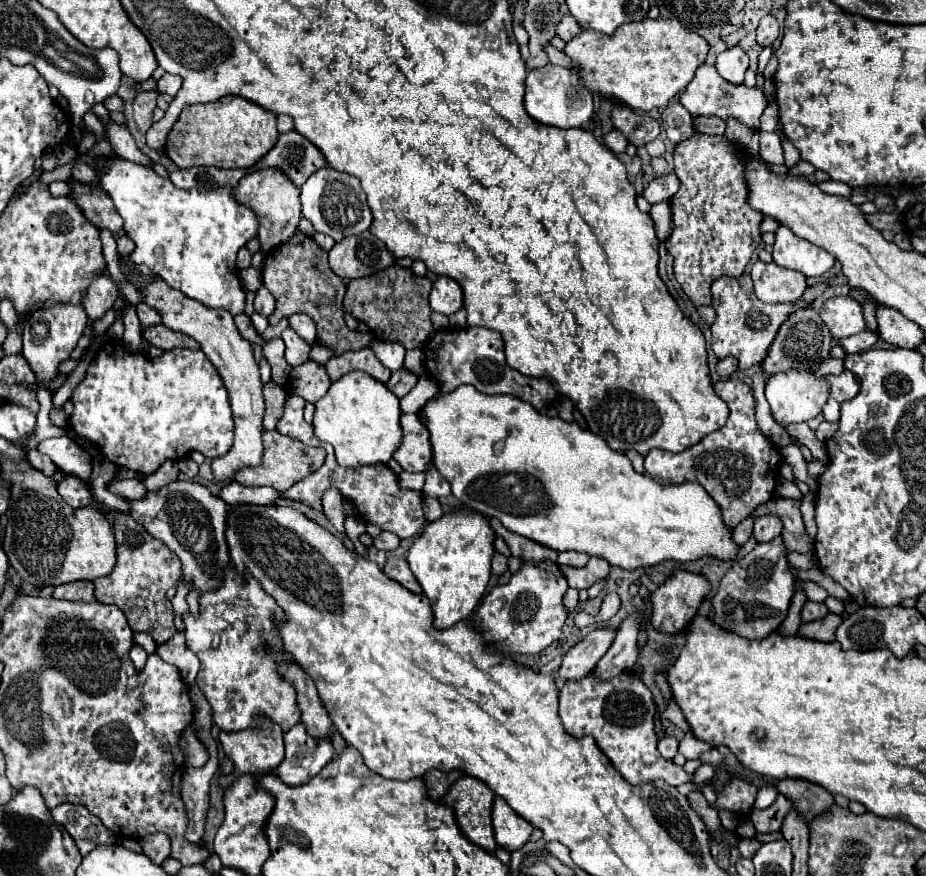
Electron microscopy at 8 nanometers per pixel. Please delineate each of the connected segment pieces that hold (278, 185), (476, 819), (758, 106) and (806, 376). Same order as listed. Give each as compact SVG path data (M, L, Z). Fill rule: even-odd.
M259 169L251 175L245 175L237 189L235 189L237 203L243 203L255 211L259 219L257 239L261 243L261 251L267 253L279 245L283 245L295 231L301 219L301 203L299 203L299 189L277 169Z
M471 775L459 777L443 795L443 803L455 809L455 819L463 835L489 853L497 847L491 825L493 799L495 793L481 779Z
M701 65L693 77L693 81L685 87L685 91L681 93L681 105L691 113L691 115L705 115L705 117L719 117L723 121L727 121L729 117L737 119L739 123L751 127L751 129L759 129L761 123L761 113L767 107L767 99L763 95L763 91L755 85L755 87L747 87L747 85L733 85L727 83L713 65Z
M787 371L785 375L783 373L771 375L765 385L765 397L771 405L773 417L783 427L793 425L793 423L803 423L803 421L809 421L815 415L819 415L827 401L827 395L829 395L829 385L823 379L817 379L805 371L801 371L801 373Z

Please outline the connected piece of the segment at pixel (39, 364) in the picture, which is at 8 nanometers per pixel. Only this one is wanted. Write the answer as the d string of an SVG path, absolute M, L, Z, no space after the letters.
M57 305L45 311L33 311L23 327L23 349L21 355L27 359L27 363L31 365L35 377L37 377L37 401L41 405L39 413L37 413L37 429L33 433L33 437L29 437L23 447L27 449L35 449L39 441L47 439L47 437L57 437L57 435L65 435L65 431L61 427L49 425L51 421L47 419L51 407L53 407L53 391L51 391L51 381L55 381L55 377L59 375L59 365L63 361L67 361L71 357L71 351L77 347L79 337L83 335L83 329L87 325L87 315L83 311L81 305Z

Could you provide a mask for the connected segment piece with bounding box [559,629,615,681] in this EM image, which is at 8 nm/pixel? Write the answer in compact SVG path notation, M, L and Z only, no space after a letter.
M597 629L589 633L579 645L575 645L561 663L559 677L565 681L579 681L591 673L597 661L607 653L615 639L615 629Z

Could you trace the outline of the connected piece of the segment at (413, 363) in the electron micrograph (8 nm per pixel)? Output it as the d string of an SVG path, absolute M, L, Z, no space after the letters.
M421 349L407 350L403 367L421 376L425 371L425 355Z

